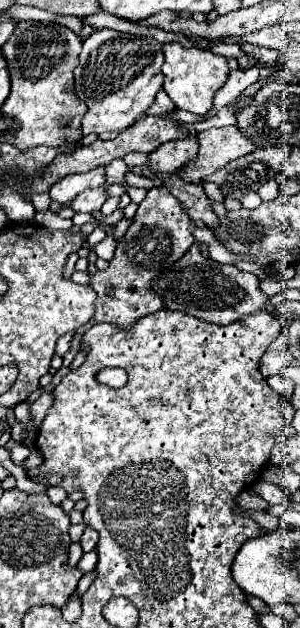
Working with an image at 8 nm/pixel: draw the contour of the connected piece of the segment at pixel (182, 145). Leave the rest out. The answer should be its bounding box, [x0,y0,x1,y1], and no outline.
[129,139,199,175]

